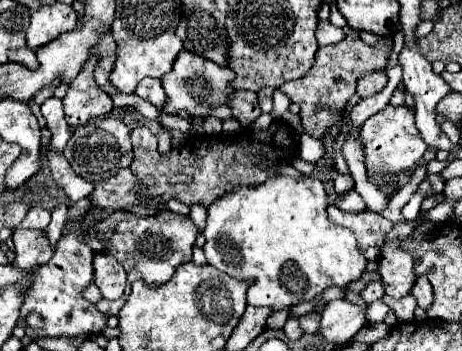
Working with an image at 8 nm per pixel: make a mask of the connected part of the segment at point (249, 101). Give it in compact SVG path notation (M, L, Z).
M234 90L227 97L227 107L231 115L245 127L237 137L221 137L221 135L193 135L181 145L181 149L171 149L167 155L159 153L157 137L147 127L135 127L131 131L133 141L133 163L131 171L135 171L135 179L159 199L159 203L167 203L169 199L179 199L185 205L203 205L209 207L219 195L233 191L235 187L255 187L265 183L267 179L279 175L277 165L291 163L295 159L295 131L286 123L271 123L269 129L251 129L251 124L260 114L257 94L247 90Z

